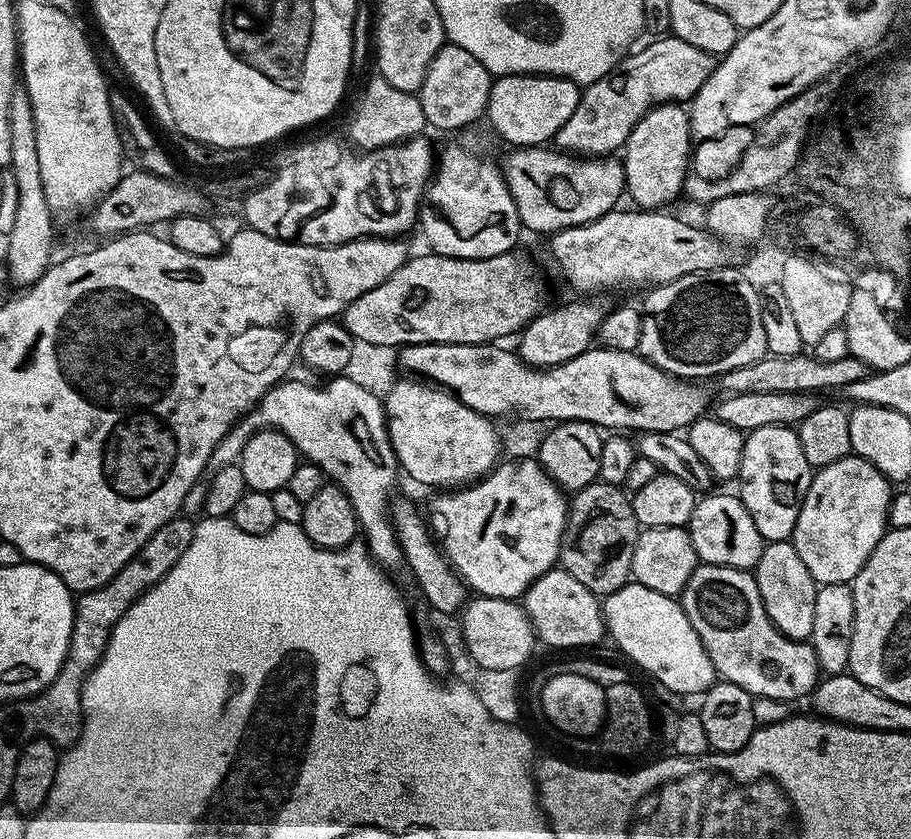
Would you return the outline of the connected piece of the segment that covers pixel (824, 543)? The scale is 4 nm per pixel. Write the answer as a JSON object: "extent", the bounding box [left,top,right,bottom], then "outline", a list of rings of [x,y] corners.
{"extent":[790,454,893,585],"outline":[[[855,454],[813,471],[790,543],[798,550],[798,558],[806,562],[806,570],[810,570],[817,585],[851,584],[889,527],[888,504],[893,495],[889,480]]]}

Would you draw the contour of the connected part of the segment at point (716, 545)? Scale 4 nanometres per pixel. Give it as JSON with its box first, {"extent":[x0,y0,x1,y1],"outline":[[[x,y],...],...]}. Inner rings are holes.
{"extent":[686,494,766,570],"outline":[[[736,494],[708,496],[705,500],[704,497],[697,499],[686,527],[694,542],[697,557],[706,564],[721,564],[727,568],[745,570],[755,569],[766,543],[758,534],[758,526],[754,526],[754,518]]]}

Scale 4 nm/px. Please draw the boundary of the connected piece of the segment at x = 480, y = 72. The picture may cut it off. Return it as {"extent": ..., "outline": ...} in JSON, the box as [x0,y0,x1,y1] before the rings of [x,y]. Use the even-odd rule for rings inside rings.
{"extent":[419,42,493,132],"outline":[[[445,42],[434,54],[434,62],[426,70],[426,78],[419,90],[422,114],[429,125],[452,132],[455,128],[468,128],[476,119],[488,111],[488,99],[492,89],[493,76],[462,46]]]}

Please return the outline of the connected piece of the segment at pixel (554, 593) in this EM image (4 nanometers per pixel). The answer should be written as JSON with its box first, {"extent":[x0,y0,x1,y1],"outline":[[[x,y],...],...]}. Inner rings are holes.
{"extent":[522,566,606,648],"outline":[[[559,566],[551,568],[542,578],[535,580],[524,593],[522,603],[541,645],[549,644],[552,648],[588,648],[591,644],[598,643],[600,639],[605,639],[606,625],[601,597],[586,590],[586,586],[582,586],[582,582],[574,578],[574,574],[564,571]]]}

